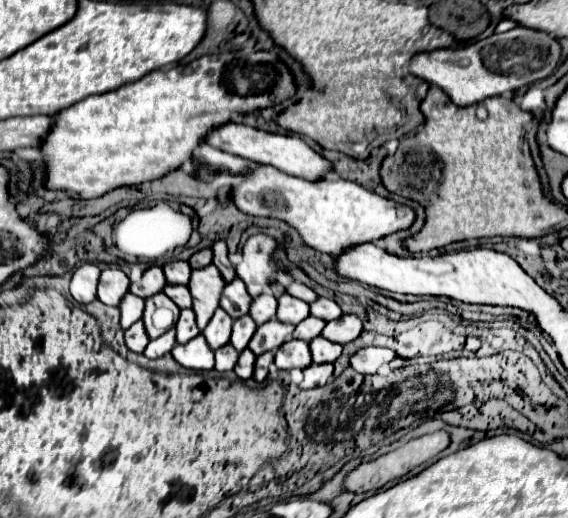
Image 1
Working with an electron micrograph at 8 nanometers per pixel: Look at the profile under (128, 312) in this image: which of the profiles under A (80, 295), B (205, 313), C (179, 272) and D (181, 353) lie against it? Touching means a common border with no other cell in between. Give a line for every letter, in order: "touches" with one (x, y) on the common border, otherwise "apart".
A: apart
B: apart
C: apart
D: apart

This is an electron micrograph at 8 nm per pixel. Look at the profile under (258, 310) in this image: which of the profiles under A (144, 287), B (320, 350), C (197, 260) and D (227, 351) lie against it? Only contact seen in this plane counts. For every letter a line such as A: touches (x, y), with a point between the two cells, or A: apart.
A: apart
B: apart
C: apart
D: apart

